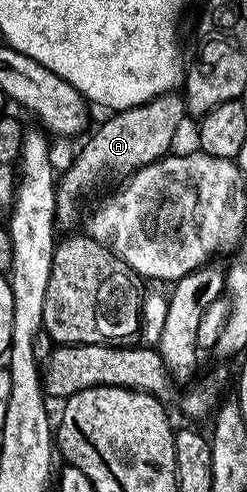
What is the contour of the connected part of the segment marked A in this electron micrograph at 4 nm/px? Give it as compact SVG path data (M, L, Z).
M169 93L107 117L109 119L96 132L93 130L83 140L84 148L77 153L76 160L68 167L68 172L59 176L56 189L56 221L61 228L70 226L76 219L76 194L79 193L80 187L86 186L87 183L96 183L107 175L127 177L133 171L156 163L169 154L173 150L172 142L180 131L180 122L186 119L186 108L179 94Z

